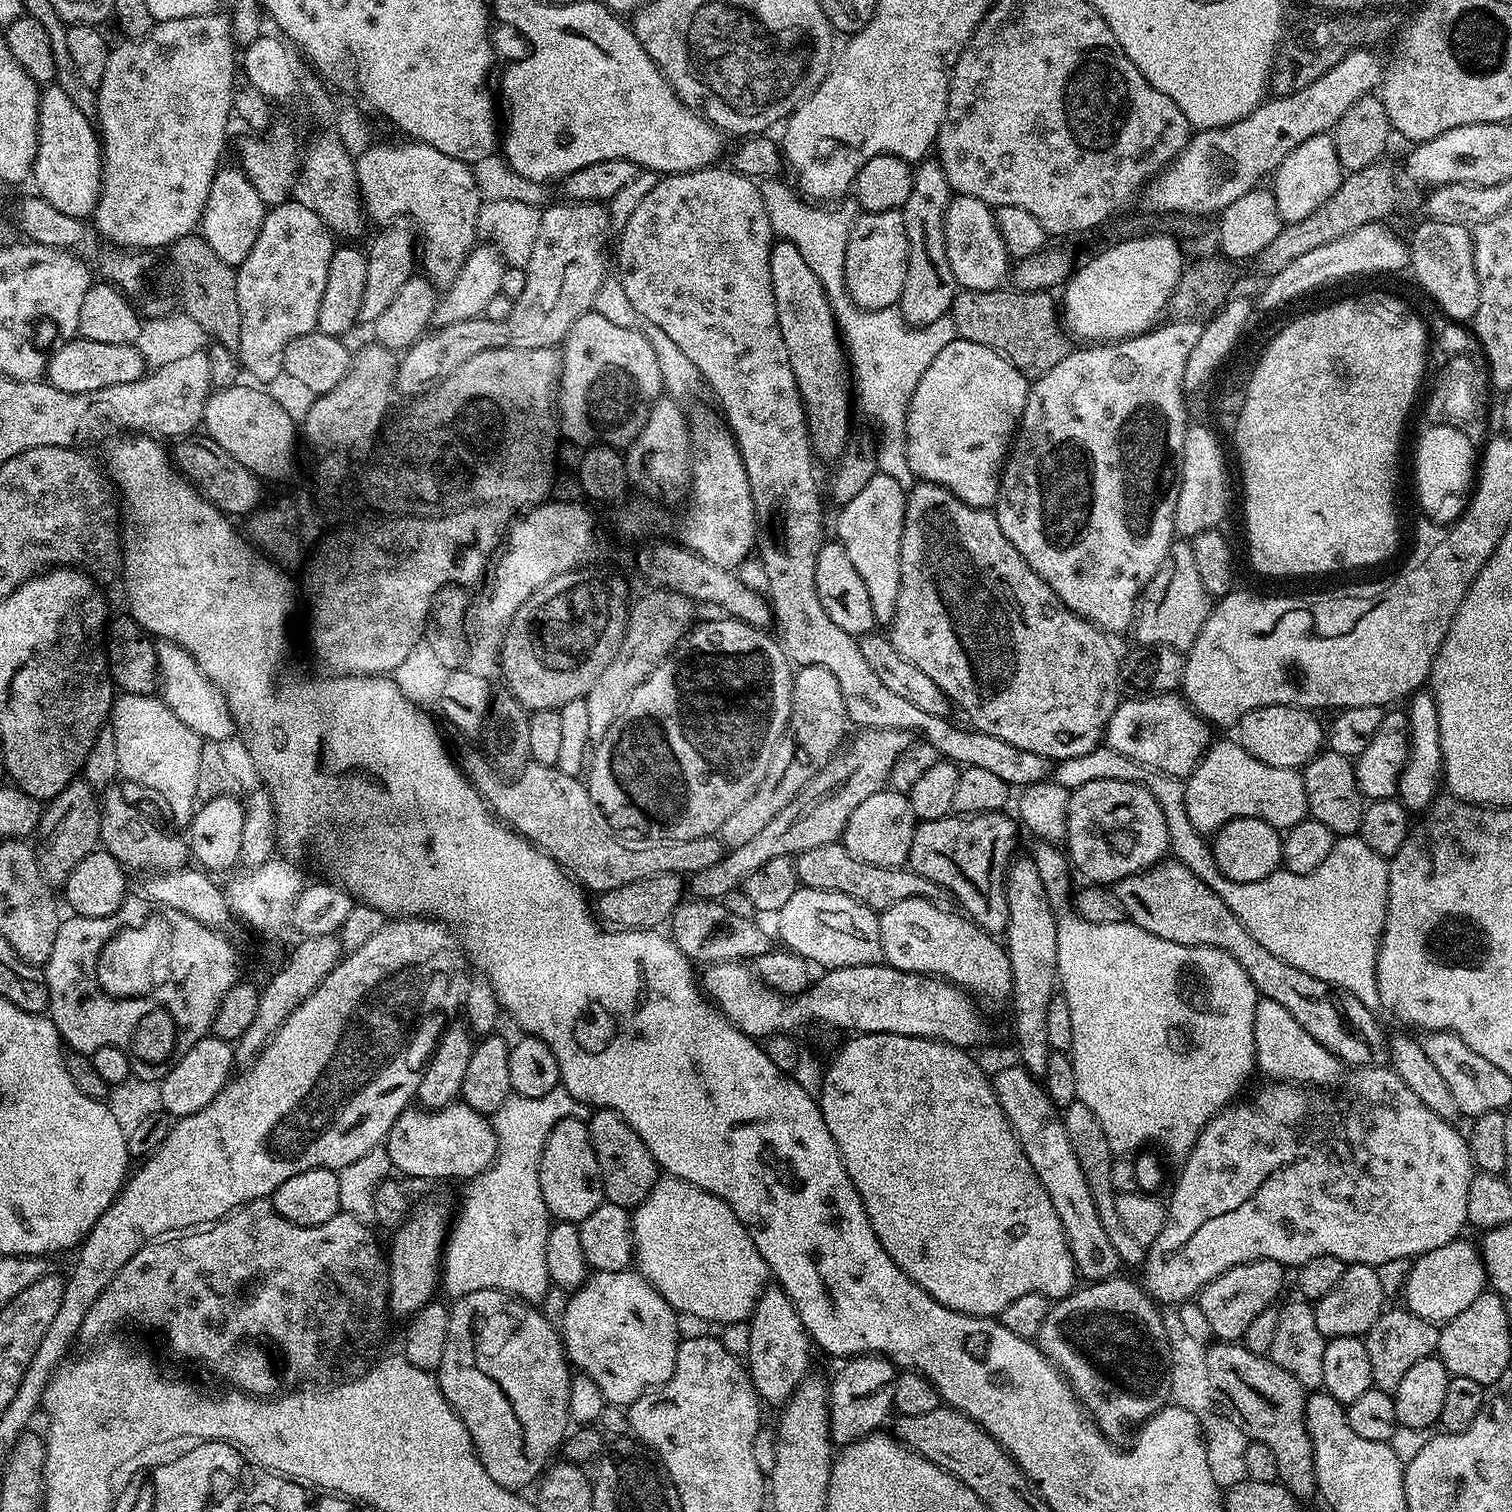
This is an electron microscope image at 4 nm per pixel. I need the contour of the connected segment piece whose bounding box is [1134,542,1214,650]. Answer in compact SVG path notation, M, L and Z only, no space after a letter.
M1176 542L1170 553L1172 573L1157 596L1143 597L1134 621L1135 643L1140 646L1160 644L1187 650L1198 638L1208 615L1212 613L1213 597L1208 595L1206 586L1202 586L1202 577L1198 575L1198 566L1194 563L1191 543Z

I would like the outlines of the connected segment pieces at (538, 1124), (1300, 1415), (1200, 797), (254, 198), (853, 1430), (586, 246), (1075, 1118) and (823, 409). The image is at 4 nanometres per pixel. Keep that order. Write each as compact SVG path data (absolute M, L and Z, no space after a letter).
M563 1086L542 1094L542 1098L526 1098L515 1094L496 1112L491 1113L490 1123L496 1135L496 1157L481 1176L467 1181L464 1197L460 1200L460 1213L454 1216L442 1257L442 1288L459 1298L474 1294L474 1290L498 1290L519 1296L529 1302L540 1302L550 1289L546 1268L546 1244L550 1229L548 1207L542 1198L540 1163L542 1150L546 1150L546 1138L558 1122L573 1119L577 1115L576 1100Z
M1240 1342L1213 1343L1205 1356L1215 1407L1234 1422L1249 1441L1257 1440L1274 1450L1279 1483L1286 1485L1293 1496L1315 1497L1314 1450L1304 1421L1306 1389L1267 1355L1254 1354Z
M1217 739L1198 766L1183 781L1186 814L1202 834L1215 834L1235 816L1264 820L1270 826L1287 830L1308 816L1304 777L1295 768L1266 766L1258 762L1235 739Z
M221 167L217 171L214 182L210 186L210 194L204 203L204 215L200 217L199 231L205 242L218 254L222 262L239 266L250 254L254 246L254 238L258 238L258 230L264 221L266 206L248 180L247 174L239 167Z
M879 1354L854 1356L841 1364L844 1365L837 1370L836 1377L830 1380L828 1413L832 1423L832 1439L843 1446L872 1435L884 1419L887 1421L893 1415L891 1386L896 1381L898 1369L887 1356Z
M563 202L549 203L540 213L538 234L534 238L533 250L526 261L526 287L518 298L513 300L510 314L500 322L484 316L463 320L453 324L441 324L419 336L409 348L403 349L396 365L395 391L404 396L416 398L422 390L435 385L437 381L449 376L462 362L466 362L487 348L551 348L559 345L567 336L570 326L582 318L582 314L593 311L595 296L609 275L610 248L608 252L608 230L610 231L609 209L600 202Z
M1081 1100L1062 1109L1066 1138L1070 1138L1070 1146L1074 1146L1074 1155L1078 1158L1078 1166L1082 1166L1082 1174L1086 1174L1086 1186L1090 1186L1090 1194L1094 1206L1098 1210L1098 1218L1102 1222L1102 1230L1106 1230L1106 1238L1110 1238L1110 1246L1114 1246L1114 1254L1118 1254L1121 1265L1139 1269L1145 1261L1146 1246L1127 1232L1126 1226L1118 1219L1116 1205L1116 1188L1110 1182L1110 1170L1114 1154L1110 1150L1110 1142L1106 1142L1106 1134L1102 1134L1102 1126L1098 1126L1098 1118Z
M783 238L777 239L772 245L772 253L770 254L770 278L774 286L774 302L778 306L778 326L782 330L782 342L786 342L788 353L790 354L790 366L794 370L794 378L798 382L798 390L800 396L804 399L804 411L808 413L808 435L812 438L812 446L817 457L832 456L838 458L844 453L845 444L849 443L850 436L848 431L852 428L852 408L854 412L853 385L850 383L850 361L846 355L845 345L842 343L840 329L836 322L836 316L832 312L830 302L824 293L822 282L818 282L818 274L814 274L814 270L810 270L810 266L806 266L806 258L802 258L802 253L798 251L798 246L794 246L790 241Z

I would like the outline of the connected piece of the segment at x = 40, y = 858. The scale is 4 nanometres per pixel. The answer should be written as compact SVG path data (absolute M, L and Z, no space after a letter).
M83 778L73 780L53 800L47 801L40 818L40 827L34 833L34 847L36 861L48 885L63 886L74 866L78 866L86 854L97 851L100 844L101 807L97 789L91 788Z

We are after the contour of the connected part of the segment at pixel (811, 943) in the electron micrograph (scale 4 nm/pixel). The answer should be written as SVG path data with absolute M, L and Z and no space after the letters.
M797 887L793 897L786 901L786 906L782 906L782 910L775 913L774 920L776 920L777 930L780 931L780 940L784 943L781 945L787 951L794 952L808 961L809 965L816 967L817 964L820 970L879 964L884 955L879 915L862 902L844 893Z

